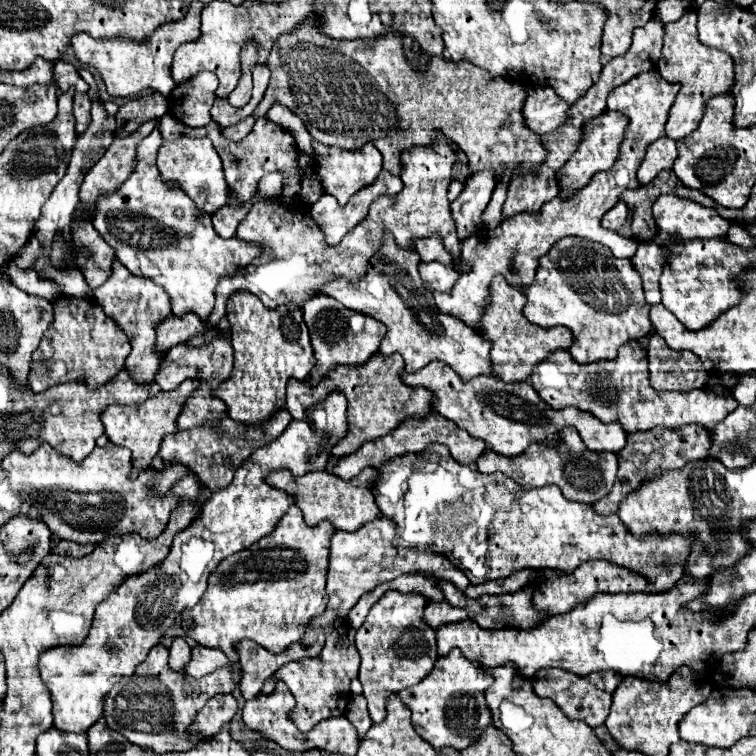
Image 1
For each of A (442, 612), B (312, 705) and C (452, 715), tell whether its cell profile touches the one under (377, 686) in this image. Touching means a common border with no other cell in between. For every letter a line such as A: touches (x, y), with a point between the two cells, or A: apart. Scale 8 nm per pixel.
A: touches (424, 621)
B: touches (358, 653)
C: touches (422, 679)

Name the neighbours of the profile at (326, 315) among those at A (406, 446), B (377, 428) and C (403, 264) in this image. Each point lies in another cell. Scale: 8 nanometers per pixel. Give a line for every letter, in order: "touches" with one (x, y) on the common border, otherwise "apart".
A: apart
B: touches (340, 365)
C: touches (359, 313)

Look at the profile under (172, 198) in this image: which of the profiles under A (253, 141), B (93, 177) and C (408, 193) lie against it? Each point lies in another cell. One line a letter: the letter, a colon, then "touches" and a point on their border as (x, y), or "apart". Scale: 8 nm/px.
A: touches (160, 133)
B: touches (126, 177)
C: touches (223, 278)

